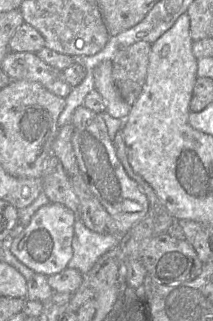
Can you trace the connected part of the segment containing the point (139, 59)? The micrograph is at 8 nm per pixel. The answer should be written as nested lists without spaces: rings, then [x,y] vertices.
[[[139,41],[121,52],[112,62],[112,79],[123,100],[132,106],[147,77],[151,44]]]

